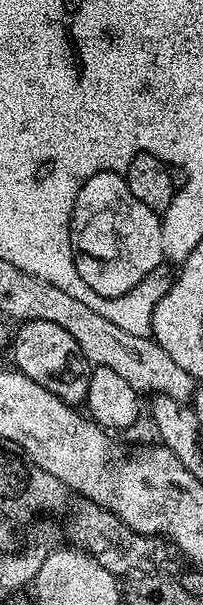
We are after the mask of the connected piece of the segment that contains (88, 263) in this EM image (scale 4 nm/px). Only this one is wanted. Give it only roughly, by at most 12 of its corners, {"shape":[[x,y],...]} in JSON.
{"shape":[[95,173],[69,222],[79,277],[105,300],[162,266],[158,212]]}

